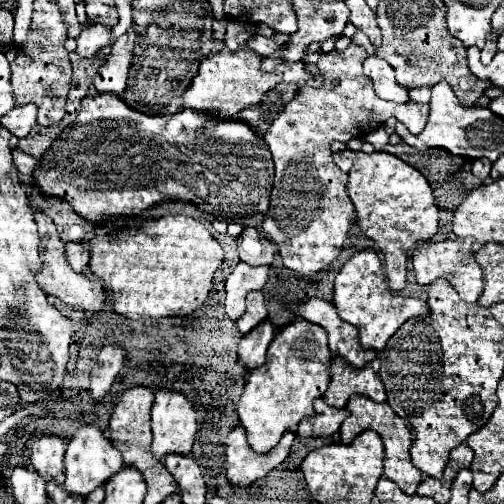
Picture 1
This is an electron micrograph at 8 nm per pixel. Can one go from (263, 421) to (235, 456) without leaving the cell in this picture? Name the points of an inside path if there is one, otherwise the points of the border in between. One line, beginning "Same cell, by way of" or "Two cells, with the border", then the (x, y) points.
Two cells, with the border (239, 424), (242, 424), (242, 427), (246, 429), (248, 443), (258, 453), (267, 453), (270, 449), (273, 449), (287, 430), (296, 433)

